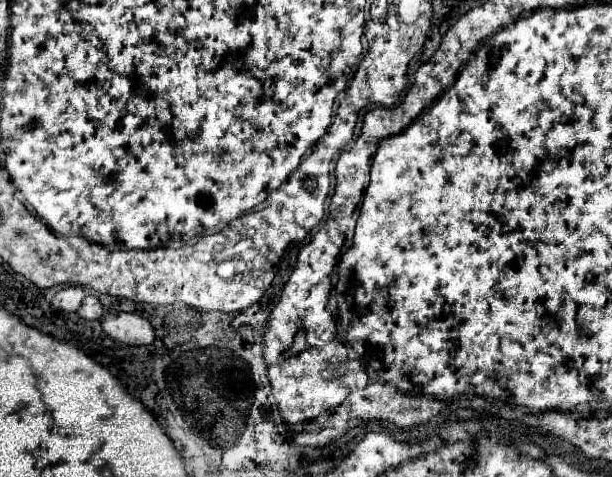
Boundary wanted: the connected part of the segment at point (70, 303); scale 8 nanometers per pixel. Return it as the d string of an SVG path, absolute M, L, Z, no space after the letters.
M70 286L70 288L62 288L56 292L56 296L52 298L54 308L64 310L64 312L76 312L80 308L80 304L84 302L86 290L80 286Z

